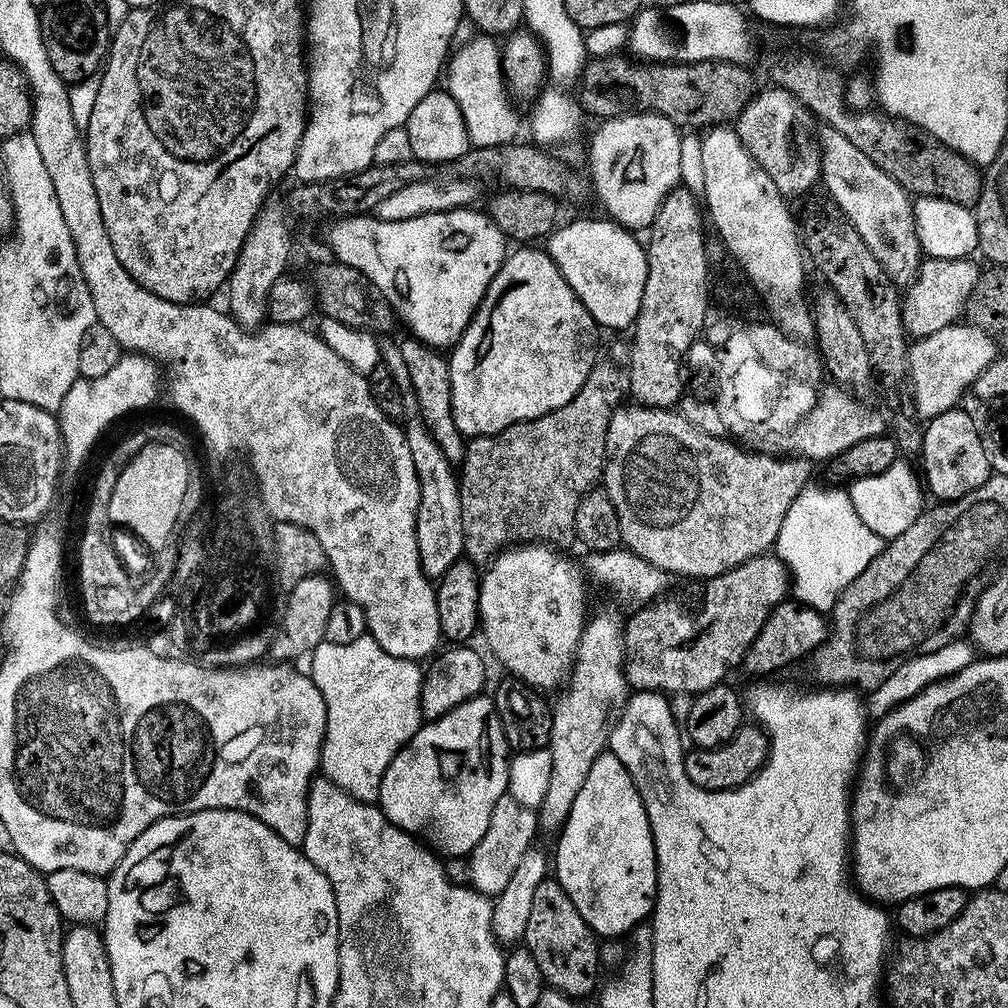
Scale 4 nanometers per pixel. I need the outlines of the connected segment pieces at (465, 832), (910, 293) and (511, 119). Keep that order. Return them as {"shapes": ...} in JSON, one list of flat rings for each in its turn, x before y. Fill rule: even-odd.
{"shapes":[[[488,694,475,696,437,720,425,723,413,734,382,778,378,807,391,824,419,838,437,853,445,857,467,857,482,842,498,798,508,791,509,759,510,749,495,699]],[[928,258,923,261,922,271,907,287,900,301,900,317,909,337,928,336,961,319,962,313,968,307,970,294,976,289,982,275,982,268,973,260]],[[480,34,458,49,457,53,455,51,451,55,446,68,446,90,462,110,469,143,473,147,513,143,517,139,518,118,506,98,508,86,497,41,486,34]]]}

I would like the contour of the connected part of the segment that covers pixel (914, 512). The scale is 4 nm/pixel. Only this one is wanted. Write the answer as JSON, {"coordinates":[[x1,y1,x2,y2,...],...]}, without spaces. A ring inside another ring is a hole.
{"coordinates":[[904,458,896,459,882,474,857,477,848,486,851,504,858,511,858,516,882,540,892,539,908,530,926,508,926,494,919,475,907,462]]}

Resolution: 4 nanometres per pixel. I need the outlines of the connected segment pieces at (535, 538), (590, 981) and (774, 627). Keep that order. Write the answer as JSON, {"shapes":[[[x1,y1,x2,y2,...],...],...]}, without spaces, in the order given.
{"shapes":[[[597,366,592,369,591,374,586,378,586,382,582,386,582,390,578,390,578,394,574,394,574,398,570,402,566,402,566,406,562,406,558,410,554,410,545,416,539,416,533,420,523,420,517,424,512,424,506,430,502,430,497,436,478,436,469,439,464,451,462,467,464,467,464,476,462,472,462,488,467,498,461,502,462,508,462,530,464,531,464,552,467,559,473,562,481,562,480,560,491,561,501,550,509,546,519,546,529,542,539,542,549,546,564,546,560,544,568,544,571,540,577,539,576,527,574,526,574,514,578,510,578,502,586,493,597,487,598,481,604,474,604,447,606,446,607,427,610,426,612,412,615,411,622,403,621,397,616,397,616,392,612,388,616,388,622,384,622,372,616,368,603,368]],[[555,878,538,882,522,944,530,950,530,954,534,954,544,975,545,985,573,998,588,998,592,991,595,993,601,983,600,952,602,956,602,948,596,943,596,933,586,926,582,914,578,914,578,906,570,902,568,891]],[[786,598,766,618,758,638,744,655,743,671,748,671,752,678,768,678,771,672,780,672,791,666,795,660,808,658,823,643,829,633,830,624,825,613,817,608,810,608,795,598]]]}

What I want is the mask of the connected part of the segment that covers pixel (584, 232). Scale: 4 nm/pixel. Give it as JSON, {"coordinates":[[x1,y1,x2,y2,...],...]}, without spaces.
{"coordinates":[[582,218,574,220,562,228,557,227,547,239,546,251,574,290,577,298,586,306,587,312,601,328,610,330,629,329,635,325,638,310,641,308,642,293,645,290,648,273,647,251,636,240,635,233,610,218,594,220]]}

